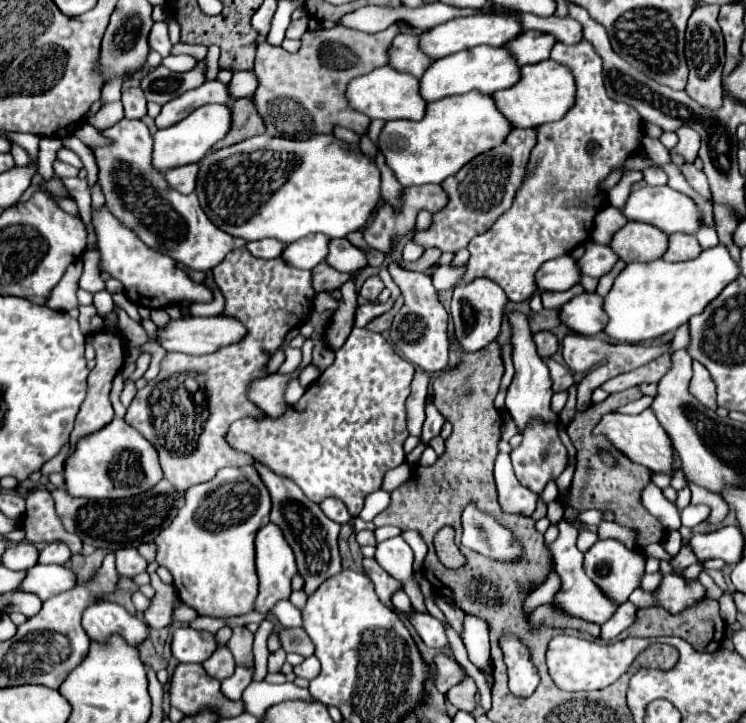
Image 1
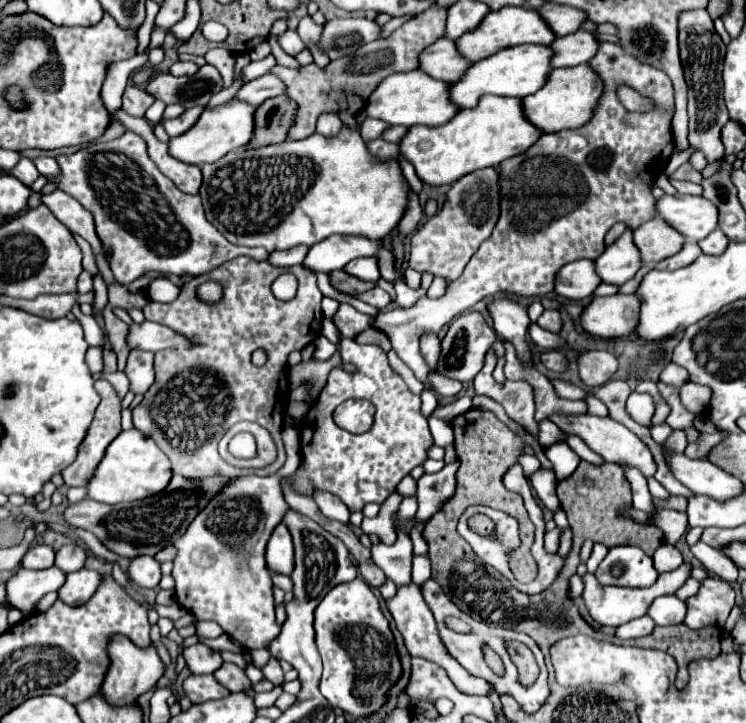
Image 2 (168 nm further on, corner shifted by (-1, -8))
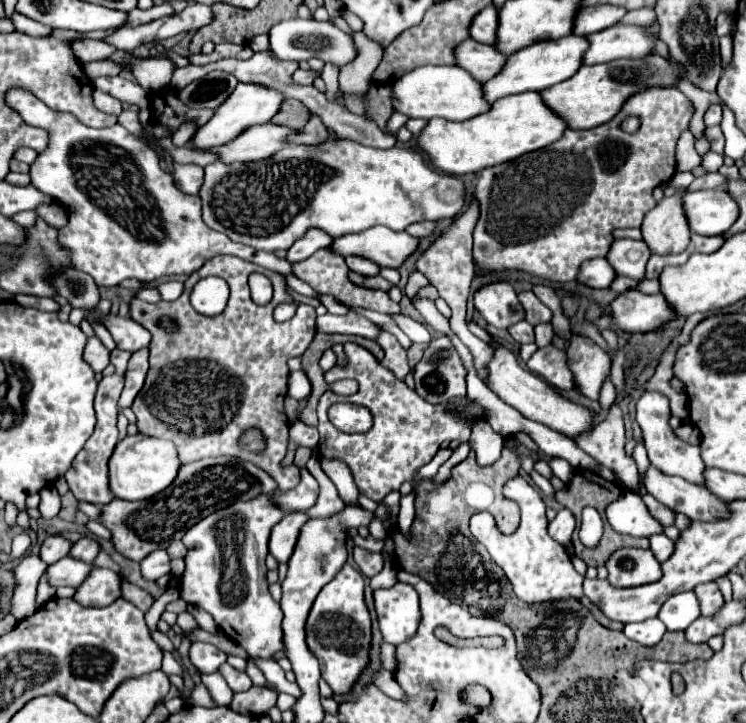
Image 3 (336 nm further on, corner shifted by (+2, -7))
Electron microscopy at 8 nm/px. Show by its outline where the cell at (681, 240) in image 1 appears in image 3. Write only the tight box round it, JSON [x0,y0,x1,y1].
[646,252,690,278]

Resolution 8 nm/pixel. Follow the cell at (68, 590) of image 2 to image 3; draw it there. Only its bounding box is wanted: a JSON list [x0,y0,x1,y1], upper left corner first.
[74,568,120,606]

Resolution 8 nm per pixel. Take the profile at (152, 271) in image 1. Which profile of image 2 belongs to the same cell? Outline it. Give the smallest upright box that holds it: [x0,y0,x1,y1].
[149,279,179,303]

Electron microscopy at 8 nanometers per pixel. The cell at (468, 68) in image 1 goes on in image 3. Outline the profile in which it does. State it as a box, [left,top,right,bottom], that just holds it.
[482,34,588,104]

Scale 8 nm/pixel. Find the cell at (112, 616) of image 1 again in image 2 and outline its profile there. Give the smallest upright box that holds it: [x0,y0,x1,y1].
[103,637,165,707]

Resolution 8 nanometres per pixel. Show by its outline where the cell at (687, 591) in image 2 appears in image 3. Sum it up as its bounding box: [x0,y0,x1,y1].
[694,582,724,616]

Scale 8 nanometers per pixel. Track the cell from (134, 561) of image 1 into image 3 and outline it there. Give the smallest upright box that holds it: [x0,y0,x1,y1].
[140,550,170,580]

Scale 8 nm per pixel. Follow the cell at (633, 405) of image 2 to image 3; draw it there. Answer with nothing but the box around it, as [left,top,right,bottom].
[636,392,704,484]

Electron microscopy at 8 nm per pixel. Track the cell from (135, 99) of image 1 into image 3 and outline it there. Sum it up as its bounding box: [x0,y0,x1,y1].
[94,76,150,110]

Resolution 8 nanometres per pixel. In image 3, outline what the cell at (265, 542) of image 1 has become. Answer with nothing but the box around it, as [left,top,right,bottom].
[270,512,308,564]

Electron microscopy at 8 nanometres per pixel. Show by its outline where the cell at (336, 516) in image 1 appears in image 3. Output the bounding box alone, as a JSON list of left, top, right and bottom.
[274,468,320,512]

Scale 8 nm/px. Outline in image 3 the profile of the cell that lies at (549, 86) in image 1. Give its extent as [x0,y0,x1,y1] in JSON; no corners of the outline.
[540,54,682,128]

